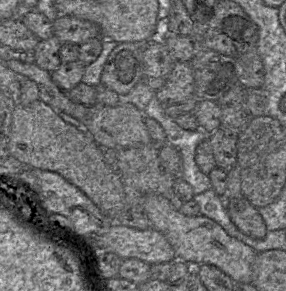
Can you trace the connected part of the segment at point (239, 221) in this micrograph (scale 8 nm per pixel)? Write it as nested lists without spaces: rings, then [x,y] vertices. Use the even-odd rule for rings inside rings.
[[[238,196],[225,201],[231,221],[245,235],[261,239],[267,231],[264,220],[258,209],[244,196]]]

